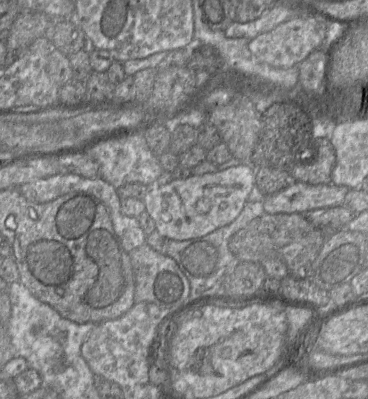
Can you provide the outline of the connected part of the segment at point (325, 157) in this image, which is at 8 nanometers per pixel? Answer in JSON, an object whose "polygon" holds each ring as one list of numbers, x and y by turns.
{"polygon":[[313,138,312,163,297,163,291,175,298,182,318,185,330,184,331,172,336,162,335,149,330,139]]}

